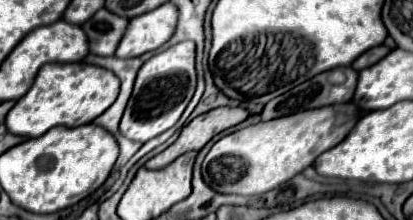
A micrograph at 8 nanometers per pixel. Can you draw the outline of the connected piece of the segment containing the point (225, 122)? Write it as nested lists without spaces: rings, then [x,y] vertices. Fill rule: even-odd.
[[[217,107],[211,109],[199,117],[195,117],[189,125],[185,125],[177,137],[177,141],[173,145],[169,145],[165,151],[161,151],[159,155],[151,157],[145,167],[147,169],[161,169],[165,165],[169,165],[171,161],[175,161],[179,155],[187,153],[187,151],[199,151],[205,147],[205,143],[229,129],[239,125],[241,121],[245,121],[249,117],[249,111],[243,107]]]

